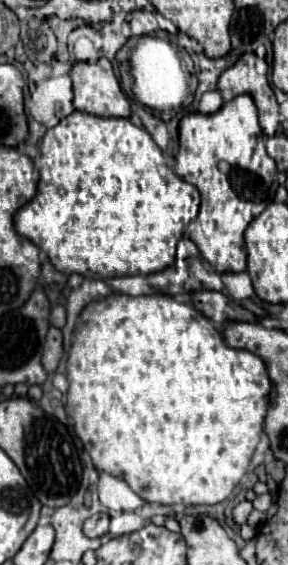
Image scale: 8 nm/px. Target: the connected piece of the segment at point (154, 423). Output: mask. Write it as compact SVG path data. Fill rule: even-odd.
M151 293L139 297L107 295L101 301L91 301L83 309L75 325L75 341L67 359L67 381L69 381L69 389L65 409L71 421L75 421L75 433L81 439L83 447L89 451L93 465L97 467L97 471L105 471L127 481L129 487L145 499L145 505L151 505L153 509L159 511L155 515L160 514L160 505L215 505L231 495L235 485L245 475L253 451L261 439L263 421L269 405L269 391L271 391L271 381L261 357L245 349L227 347L223 335L211 325L211 321L201 311L197 311L193 305L177 303L167 293Z

